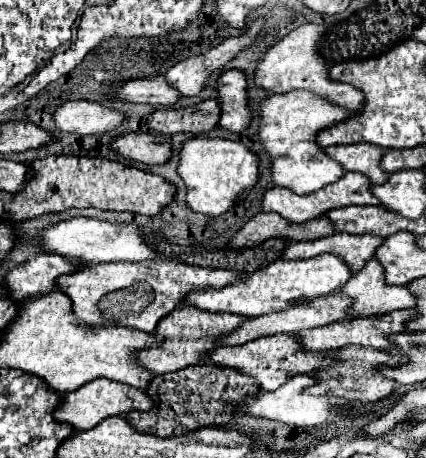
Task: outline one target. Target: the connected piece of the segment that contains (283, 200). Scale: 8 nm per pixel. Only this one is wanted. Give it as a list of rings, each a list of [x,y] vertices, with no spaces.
[[[348,172],[344,178],[340,178],[336,184],[330,184],[326,188],[322,188],[320,192],[312,192],[308,196],[300,196],[294,194],[288,188],[272,188],[264,194],[264,202],[262,202],[262,210],[264,212],[278,212],[282,218],[286,218],[288,222],[308,222],[314,220],[334,208],[346,208],[346,206],[354,206],[354,204],[380,204],[380,200],[376,200],[376,196],[372,196],[370,192],[370,180],[360,174],[360,172]]]

